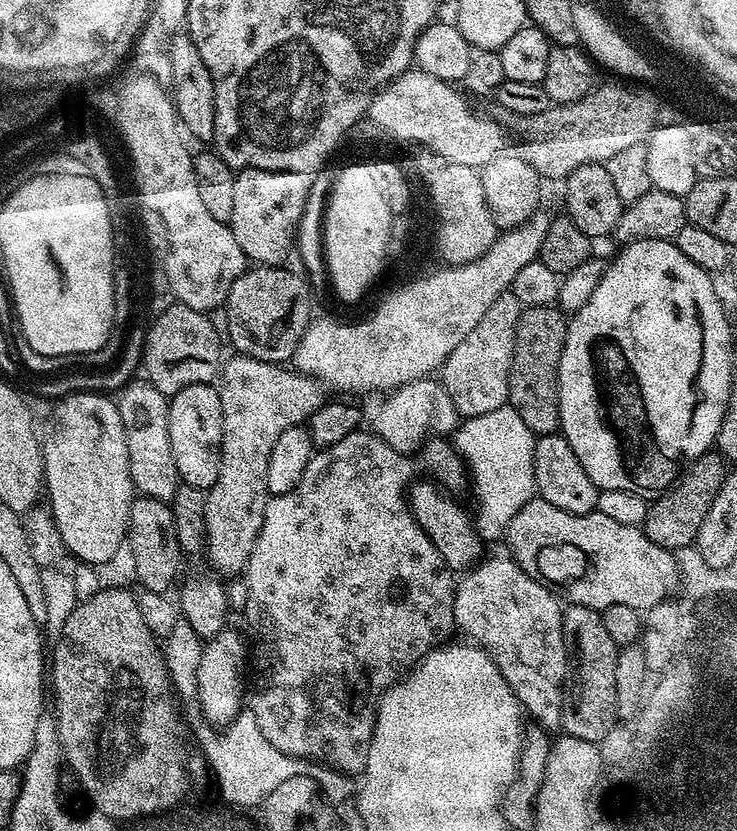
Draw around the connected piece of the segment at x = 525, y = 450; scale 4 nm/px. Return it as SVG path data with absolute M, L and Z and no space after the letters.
M510 406L467 417L455 429L455 436L454 447L466 465L470 488L472 484L476 504L480 507L476 514L474 512L476 532L484 542L496 540L499 536L501 539L514 514L536 496L534 450L538 437Z

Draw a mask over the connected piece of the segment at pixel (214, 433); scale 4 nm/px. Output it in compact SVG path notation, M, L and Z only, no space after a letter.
M195 384L178 390L168 401L170 418L170 450L174 450L174 466L178 466L181 484L205 490L218 482L222 458L222 402L219 387Z

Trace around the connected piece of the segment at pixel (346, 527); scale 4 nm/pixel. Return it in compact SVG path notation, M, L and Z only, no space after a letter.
M357 430L346 434L342 442L334 442L334 446L313 451L306 470L302 470L302 478L298 478L298 486L286 490L286 494L269 495L266 514L262 518L262 530L258 530L258 538L254 542L254 550L250 550L248 567L242 572L248 583L246 606L242 616L248 619L250 636L250 664L256 667L256 681L251 681L250 709L257 719L267 741L275 749L288 752L300 752L299 757L307 759L313 755L323 755L335 764L344 768L359 768L364 750L367 747L369 729L372 728L372 715L376 713L378 698L384 695L387 688L392 687L409 670L419 664L427 652L445 643L448 636L457 627L454 618L454 598L456 597L456 580L454 572L448 568L442 554L435 549L434 542L420 529L408 508L406 495L410 481L413 479L412 464L407 455L394 450L382 438L371 430Z

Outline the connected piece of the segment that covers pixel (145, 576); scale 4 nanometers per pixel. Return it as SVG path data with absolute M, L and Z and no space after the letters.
M137 495L132 501L126 541L133 548L136 580L146 591L167 593L180 572L182 549L176 537L172 505L167 500Z

